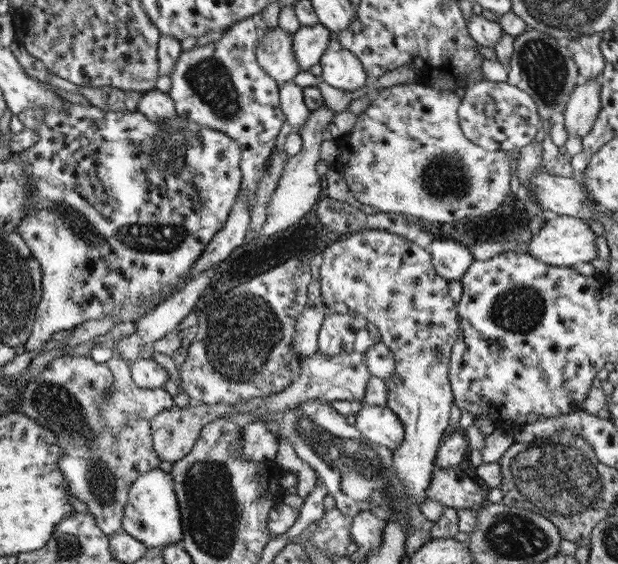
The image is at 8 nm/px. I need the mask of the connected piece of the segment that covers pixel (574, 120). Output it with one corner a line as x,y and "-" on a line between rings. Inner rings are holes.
599,77
578,81
563,108
563,126
568,137
584,137
600,110

